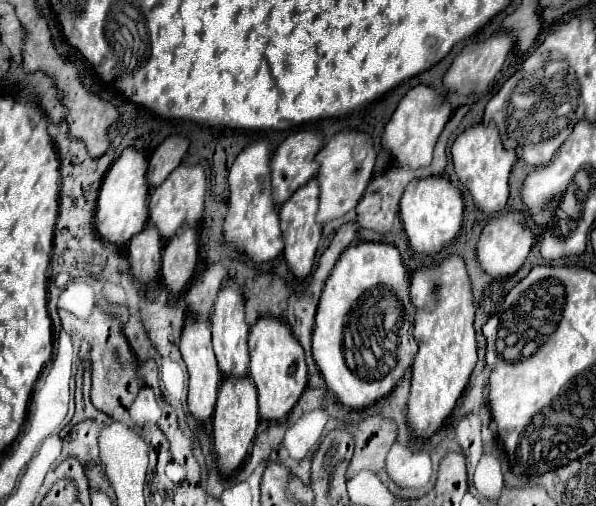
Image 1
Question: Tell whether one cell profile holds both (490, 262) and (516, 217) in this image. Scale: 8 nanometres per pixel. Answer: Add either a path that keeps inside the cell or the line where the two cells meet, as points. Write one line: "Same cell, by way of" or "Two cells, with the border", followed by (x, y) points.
Same cell, by way of (508, 243)

